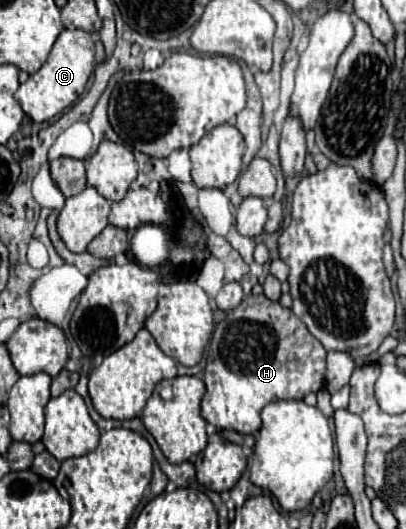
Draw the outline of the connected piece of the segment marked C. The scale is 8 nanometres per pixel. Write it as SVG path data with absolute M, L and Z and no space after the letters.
M62 30L56 38L44 66L30 74L30 78L16 90L16 100L34 122L48 122L74 104L94 72L95 42L92 34L84 30Z

